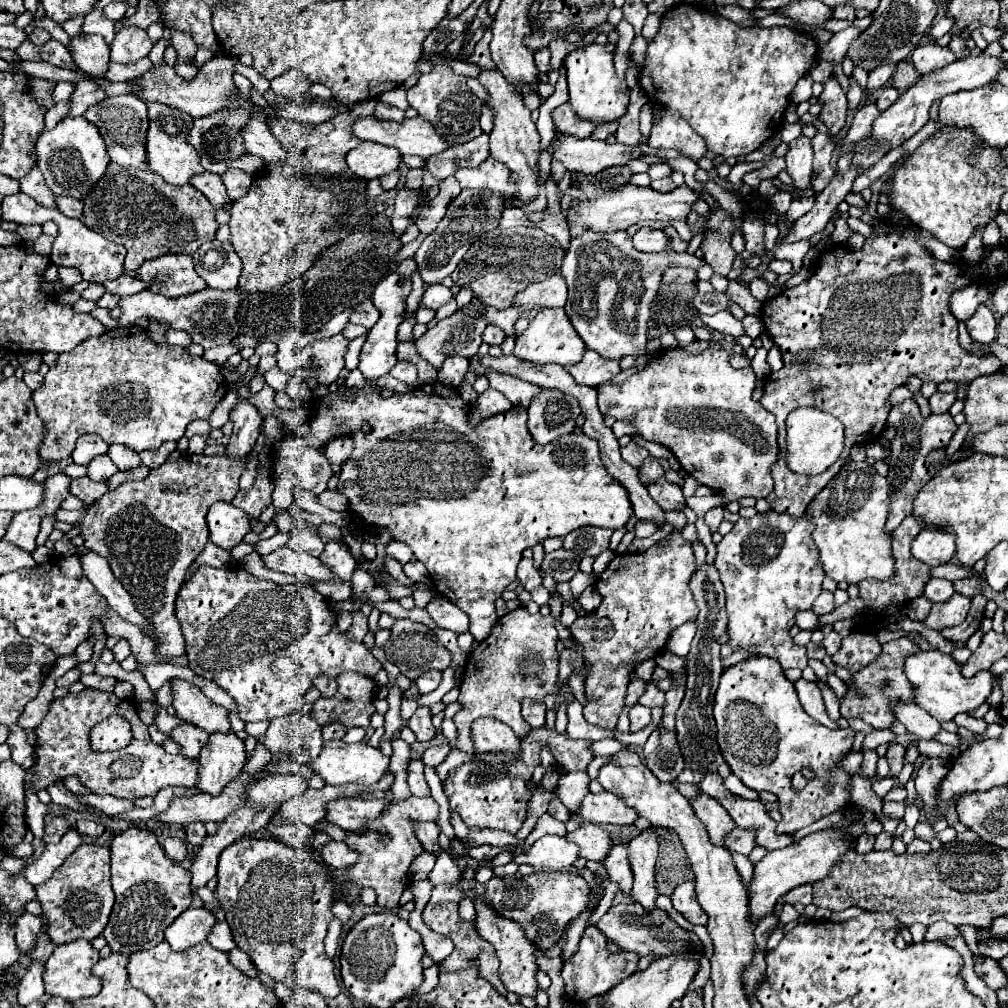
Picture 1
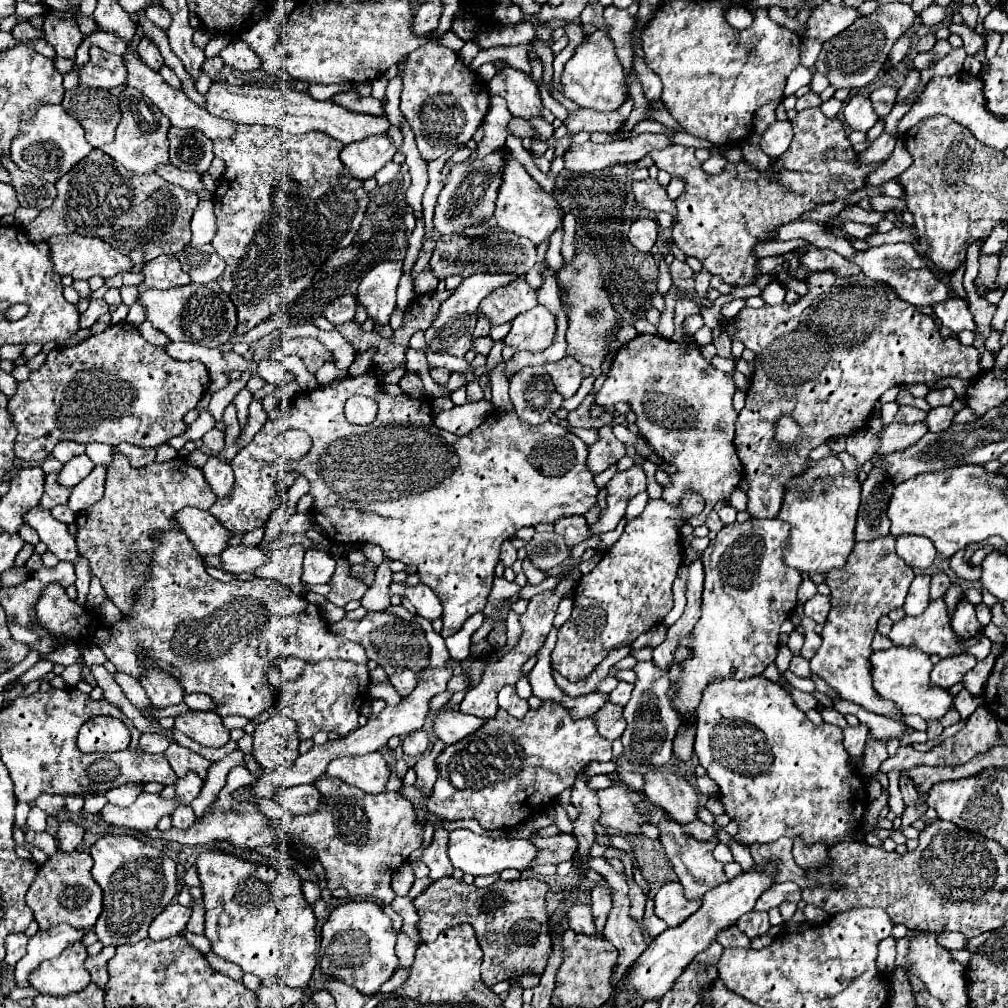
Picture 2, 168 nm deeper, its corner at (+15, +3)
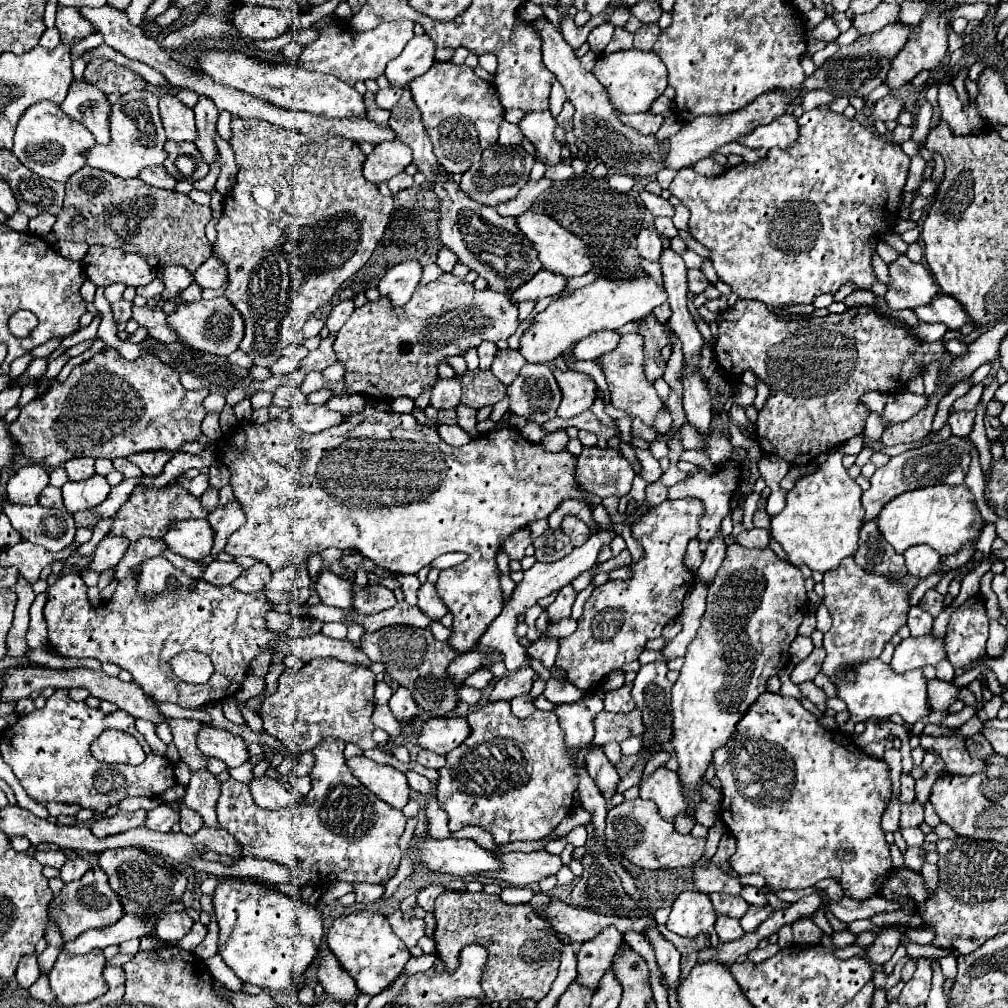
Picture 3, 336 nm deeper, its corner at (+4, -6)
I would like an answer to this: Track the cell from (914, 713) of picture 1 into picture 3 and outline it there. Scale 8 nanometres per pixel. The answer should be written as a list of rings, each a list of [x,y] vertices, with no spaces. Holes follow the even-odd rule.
[[[846,557],[836,569],[824,573],[824,605],[832,615],[832,627],[824,633],[824,649],[826,659],[822,663],[822,671],[828,677],[848,677],[852,673],[840,671],[842,665],[850,665],[854,661],[868,661],[882,653],[886,641],[898,633],[902,625],[906,625],[908,615],[908,589],[906,585],[892,583],[880,575],[870,575],[860,569],[852,557]]]

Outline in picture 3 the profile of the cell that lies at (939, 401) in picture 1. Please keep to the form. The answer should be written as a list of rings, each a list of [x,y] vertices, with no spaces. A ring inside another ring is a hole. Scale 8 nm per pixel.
[[[982,383],[974,385],[966,395],[962,395],[960,399],[954,401],[954,409],[956,409],[956,411],[972,411],[972,409],[978,405],[978,401],[980,401],[982,391],[984,391],[984,385],[982,385]]]

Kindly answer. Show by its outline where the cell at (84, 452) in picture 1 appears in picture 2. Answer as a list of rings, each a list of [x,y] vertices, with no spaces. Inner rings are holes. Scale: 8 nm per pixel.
[[[61,440],[53,450],[53,456],[63,464],[69,462],[73,456],[79,456],[79,454],[85,454],[85,446],[71,442],[71,440]]]

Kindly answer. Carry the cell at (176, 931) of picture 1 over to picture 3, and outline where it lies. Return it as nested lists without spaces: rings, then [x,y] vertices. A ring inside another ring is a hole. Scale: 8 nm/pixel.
[[[172,913],[156,925],[156,935],[162,941],[178,941],[192,929],[192,923],[194,921],[188,917],[188,913]]]

